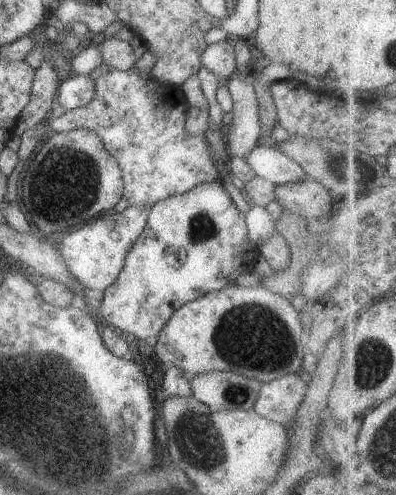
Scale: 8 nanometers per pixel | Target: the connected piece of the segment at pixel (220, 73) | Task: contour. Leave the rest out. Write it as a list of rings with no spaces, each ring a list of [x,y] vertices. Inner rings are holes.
[[[232,39],[217,41],[205,47],[200,56],[201,66],[226,83],[237,75]]]

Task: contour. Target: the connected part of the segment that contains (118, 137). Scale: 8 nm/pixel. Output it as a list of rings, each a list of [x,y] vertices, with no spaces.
[[[109,69],[109,72],[105,72],[101,78],[95,78],[93,84],[95,84],[95,94],[89,104],[71,109],[51,119],[49,126],[55,133],[87,128],[97,138],[101,138],[105,150],[113,156],[113,160],[121,170],[122,198],[127,200],[129,205],[150,209],[161,198],[183,194],[198,184],[213,182],[220,178],[211,160],[204,135],[191,136],[185,132],[188,103],[178,86],[159,85],[149,74],[139,76],[138,72],[130,69],[128,71]]]

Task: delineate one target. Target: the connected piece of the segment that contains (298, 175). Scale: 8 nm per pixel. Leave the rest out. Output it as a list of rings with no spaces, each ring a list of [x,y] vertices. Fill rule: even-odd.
[[[258,143],[242,158],[253,175],[271,184],[292,183],[307,180],[303,169],[271,143]]]

